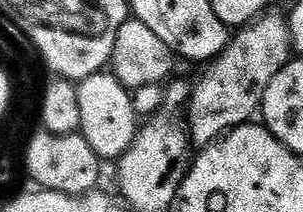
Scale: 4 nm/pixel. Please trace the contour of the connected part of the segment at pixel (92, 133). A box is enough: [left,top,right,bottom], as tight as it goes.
[77,73,140,161]

